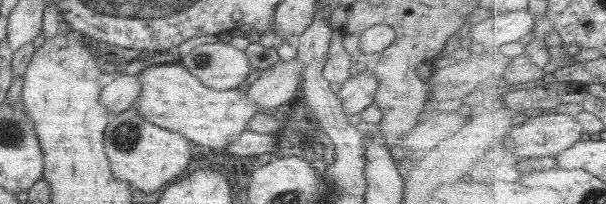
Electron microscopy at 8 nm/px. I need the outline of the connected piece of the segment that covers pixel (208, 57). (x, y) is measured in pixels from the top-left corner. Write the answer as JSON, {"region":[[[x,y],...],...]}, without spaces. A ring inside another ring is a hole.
{"region":[[[218,41],[194,47],[177,63],[211,90],[236,89],[251,71],[244,51]]]}

